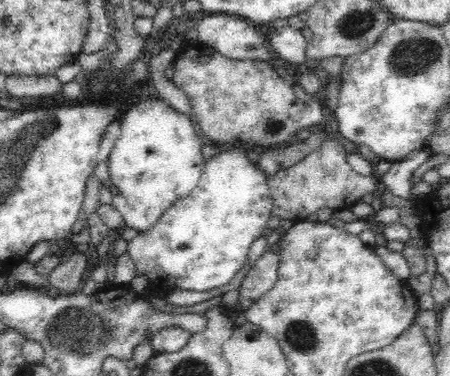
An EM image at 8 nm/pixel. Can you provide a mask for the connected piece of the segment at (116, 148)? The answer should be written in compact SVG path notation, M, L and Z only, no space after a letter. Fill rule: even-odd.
M141 98L137 103L131 102L121 116L121 134L112 147L108 159L108 172L112 184L118 188L111 205L120 211L125 225L136 232L145 232L152 228L164 208L168 208L174 200L188 196L200 182L202 170L207 158L202 154L202 139L196 133L189 115L184 115L172 108L172 105L160 98Z

